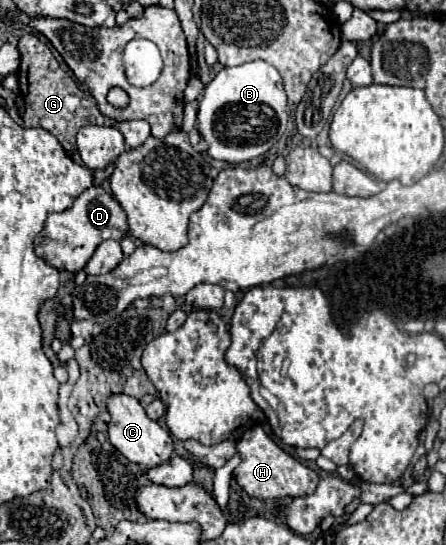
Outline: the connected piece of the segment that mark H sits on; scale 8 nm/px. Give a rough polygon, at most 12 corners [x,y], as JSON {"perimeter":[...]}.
{"perimeter":[[263,427],[237,441],[237,485],[257,499],[311,495],[319,475]]}

